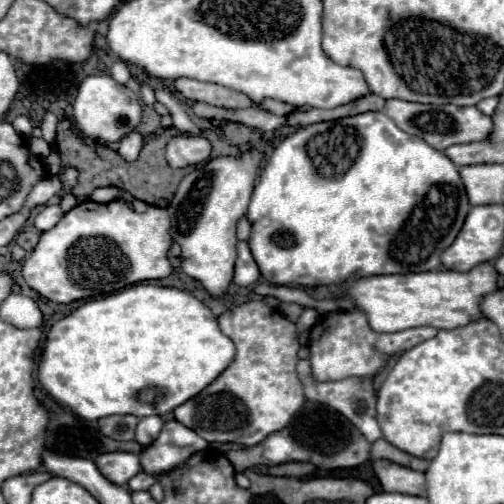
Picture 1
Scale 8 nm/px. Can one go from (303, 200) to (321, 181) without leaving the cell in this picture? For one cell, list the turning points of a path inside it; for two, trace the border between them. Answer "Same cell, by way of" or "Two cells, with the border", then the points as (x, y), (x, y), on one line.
Same cell, by way of (309, 189)

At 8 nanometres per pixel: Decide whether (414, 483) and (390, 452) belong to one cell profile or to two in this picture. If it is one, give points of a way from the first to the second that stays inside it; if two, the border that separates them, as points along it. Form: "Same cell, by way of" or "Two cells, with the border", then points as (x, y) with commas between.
Two cells, with the border (372, 461), (388, 460), (392, 463), (402, 465), (402, 467), (407, 467), (408, 469), (413, 469), (414, 471), (425, 473)

